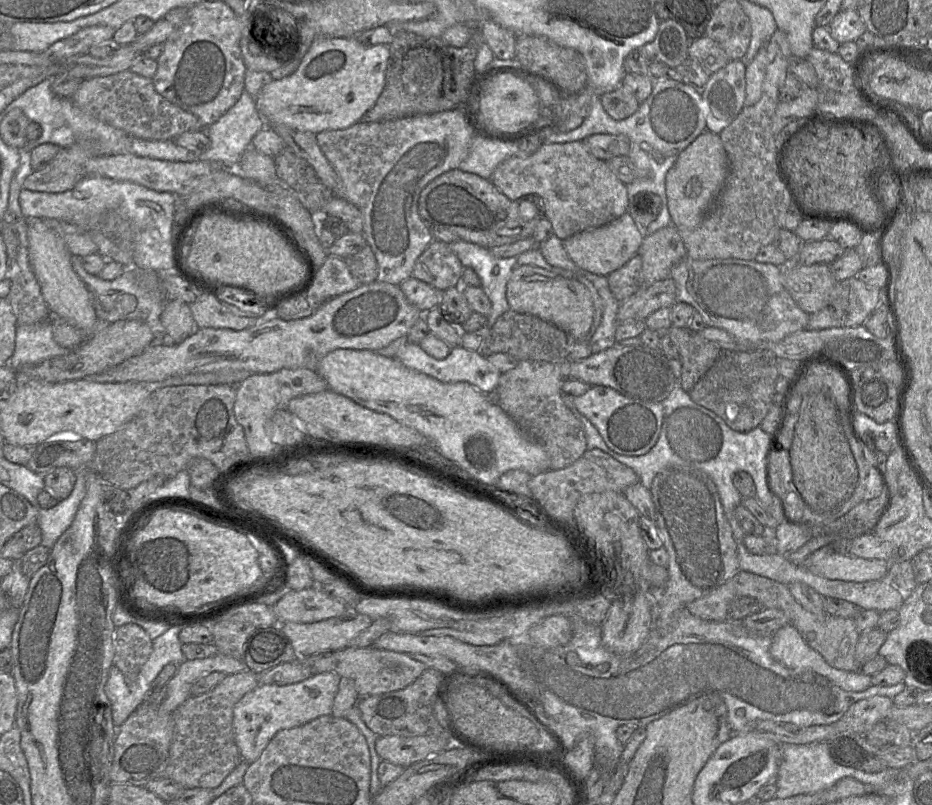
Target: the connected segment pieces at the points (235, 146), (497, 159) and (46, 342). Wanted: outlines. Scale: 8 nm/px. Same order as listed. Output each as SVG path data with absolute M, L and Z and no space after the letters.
M244 89L239 100L217 122L206 127L210 139L209 149L201 155L196 155L198 160L216 164L218 167L234 169L244 153L252 147L255 135L267 126L256 107L255 98Z
M472 137L467 157L458 168L490 179L495 168L505 159L516 155L518 143L491 141L481 137Z
M51 319L31 325L20 324L16 329L15 349L9 365L17 370L70 352L54 340Z

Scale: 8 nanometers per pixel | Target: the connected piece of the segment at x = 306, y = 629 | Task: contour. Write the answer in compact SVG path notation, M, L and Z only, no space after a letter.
M348 607L346 615L314 623L279 623L281 630L290 640L297 659L311 655L342 650L372 623L366 615Z

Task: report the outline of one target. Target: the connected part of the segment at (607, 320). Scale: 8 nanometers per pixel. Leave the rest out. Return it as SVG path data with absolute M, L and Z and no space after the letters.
M580 271L577 274L581 274L594 285L603 302L601 322L589 341L591 353L595 354L616 345L615 331L618 325L619 301L611 293L606 276L587 271Z

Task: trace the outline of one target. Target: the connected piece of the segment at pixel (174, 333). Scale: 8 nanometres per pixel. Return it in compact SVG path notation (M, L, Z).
M167 300L161 313L161 330L175 340L183 342L196 332L196 321L189 305L183 301Z

